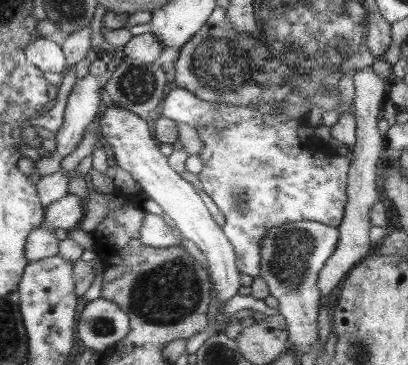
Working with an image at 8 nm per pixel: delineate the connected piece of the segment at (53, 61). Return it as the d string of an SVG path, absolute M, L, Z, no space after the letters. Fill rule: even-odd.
M60 38L36 39L27 46L26 59L37 65L42 72L65 73L65 51Z

